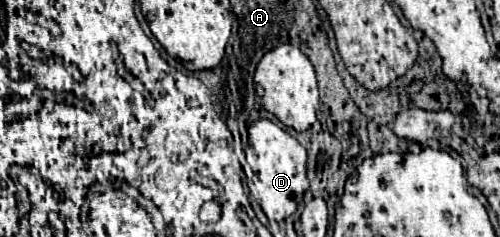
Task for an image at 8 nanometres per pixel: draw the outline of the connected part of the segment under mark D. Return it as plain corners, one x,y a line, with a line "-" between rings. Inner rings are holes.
259,119
248,127
249,143
245,147
246,160
253,171
253,179
247,181
253,199
261,205
267,219
283,221
297,211
303,193
309,189
309,179
305,175
307,151
305,147
287,131
269,119

